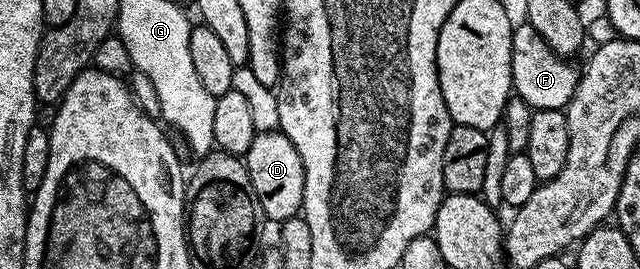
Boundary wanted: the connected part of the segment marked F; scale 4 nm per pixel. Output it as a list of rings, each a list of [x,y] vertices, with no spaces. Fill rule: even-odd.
[[[528,24],[515,25],[512,36],[512,90],[534,110],[565,111],[576,92],[580,77],[579,67],[574,67],[572,63],[573,61],[554,54],[540,32],[536,32],[536,28]]]

